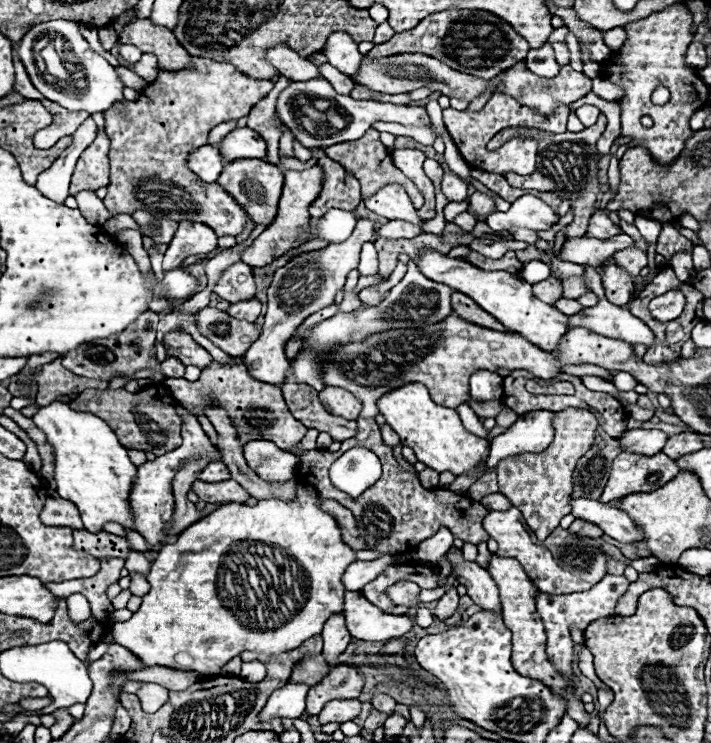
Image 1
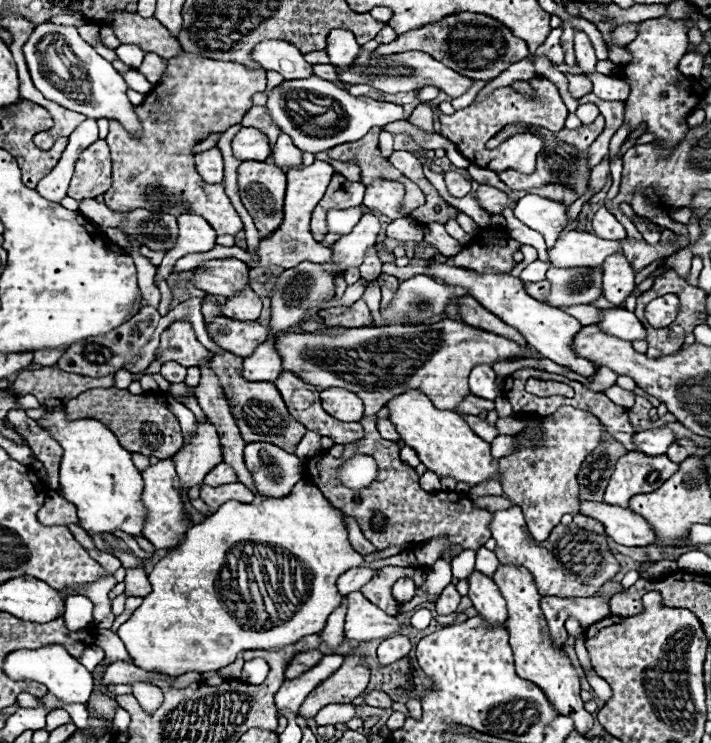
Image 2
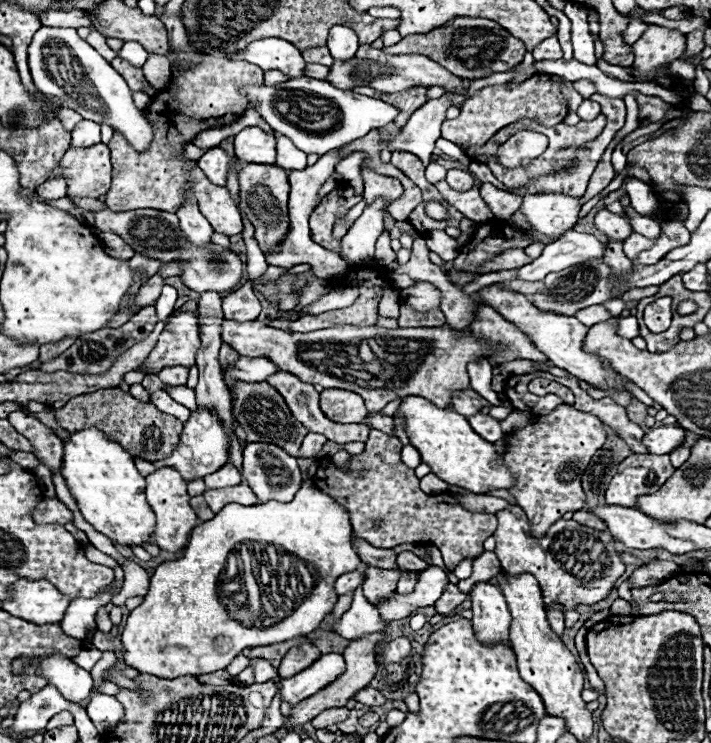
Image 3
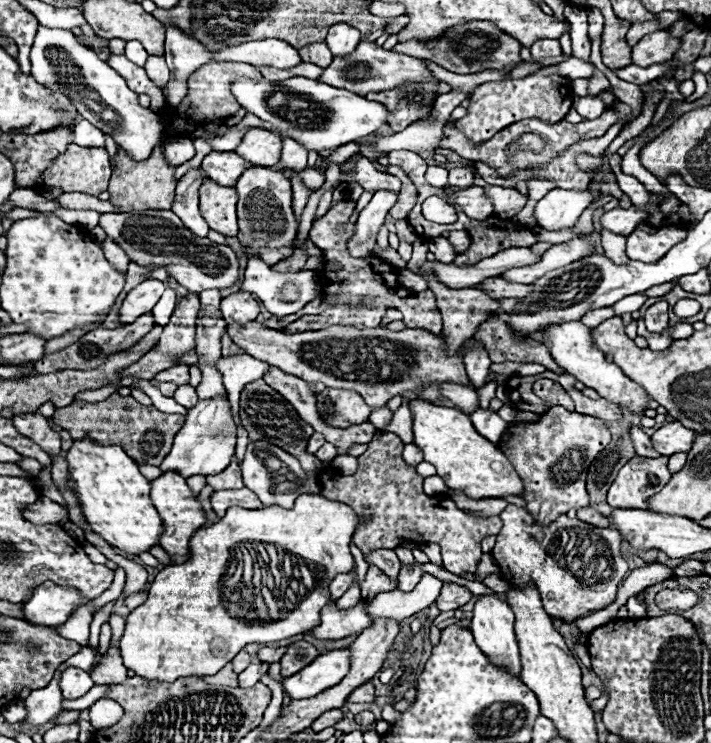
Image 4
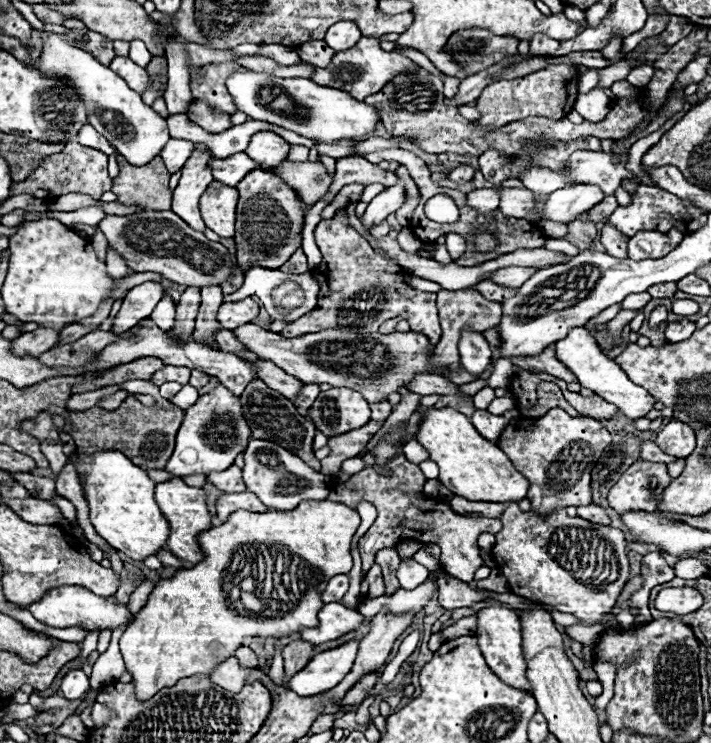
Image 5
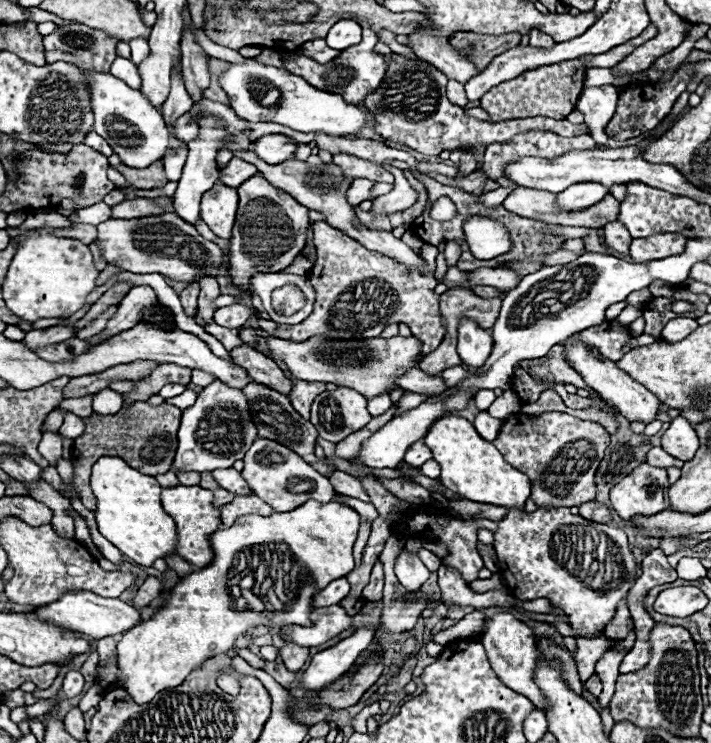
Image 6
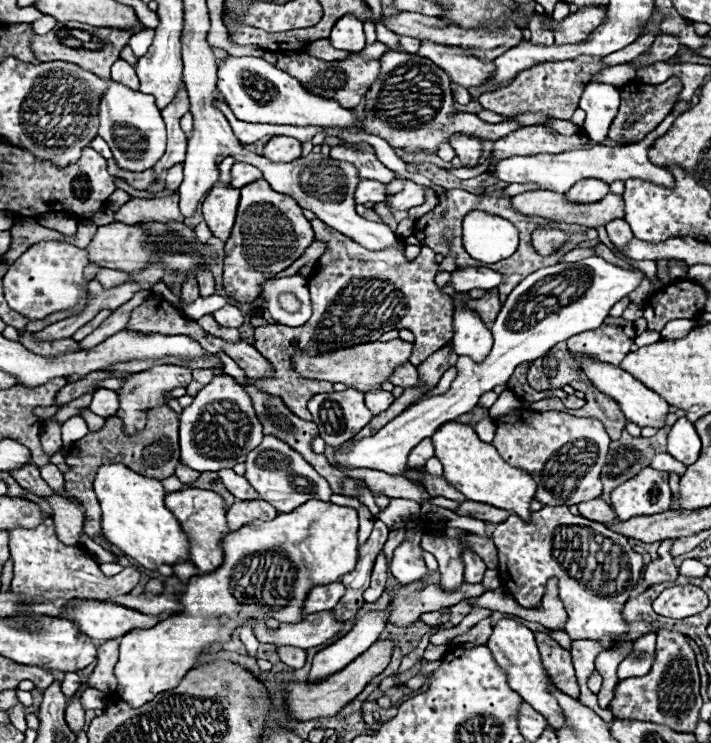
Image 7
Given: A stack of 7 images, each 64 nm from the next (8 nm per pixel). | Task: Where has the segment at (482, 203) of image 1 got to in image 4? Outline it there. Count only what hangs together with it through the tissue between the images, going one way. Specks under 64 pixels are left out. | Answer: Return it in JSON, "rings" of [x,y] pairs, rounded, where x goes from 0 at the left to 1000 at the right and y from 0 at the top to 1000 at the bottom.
{"rings":[[[681,250],[681,261],[689,266],[695,277],[695,288],[703,293],[720,293],[740,277],[740,264],[731,261],[723,253],[706,253],[706,250]]]}

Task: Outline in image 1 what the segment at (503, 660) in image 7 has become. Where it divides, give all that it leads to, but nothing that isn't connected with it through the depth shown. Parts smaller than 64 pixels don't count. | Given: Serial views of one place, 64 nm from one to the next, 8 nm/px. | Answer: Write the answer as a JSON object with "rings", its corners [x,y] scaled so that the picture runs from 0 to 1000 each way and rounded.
{"rings":[[[639,735],[633,738],[627,751],[633,756],[636,773],[644,773],[641,775],[644,786],[655,789],[658,802],[667,808],[667,813],[678,816],[678,821],[703,824],[700,791],[698,791],[695,781],[689,778],[689,773],[678,762],[672,762],[669,756],[655,756],[650,751],[650,740],[644,740]]]}

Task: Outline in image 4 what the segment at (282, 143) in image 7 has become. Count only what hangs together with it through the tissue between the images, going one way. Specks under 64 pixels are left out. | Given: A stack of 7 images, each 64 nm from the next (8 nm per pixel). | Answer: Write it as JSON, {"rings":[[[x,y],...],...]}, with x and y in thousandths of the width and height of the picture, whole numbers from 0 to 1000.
{"rings":[[[352,172],[343,180],[332,207],[363,223],[388,223],[394,215],[394,202],[397,186],[391,180],[368,172]]]}

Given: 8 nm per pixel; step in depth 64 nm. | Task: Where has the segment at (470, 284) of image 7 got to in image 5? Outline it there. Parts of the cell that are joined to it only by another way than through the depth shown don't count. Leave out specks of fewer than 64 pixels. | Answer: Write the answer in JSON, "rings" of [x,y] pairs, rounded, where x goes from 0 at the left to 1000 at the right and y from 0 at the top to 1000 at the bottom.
{"rings":[[[717,358],[717,361],[706,361],[695,369],[686,371],[686,377],[695,377],[698,382],[714,385],[714,388],[729,388],[734,385],[734,380],[740,380],[740,374],[745,374],[745,369],[754,369],[759,361],[731,361],[731,358]]]}

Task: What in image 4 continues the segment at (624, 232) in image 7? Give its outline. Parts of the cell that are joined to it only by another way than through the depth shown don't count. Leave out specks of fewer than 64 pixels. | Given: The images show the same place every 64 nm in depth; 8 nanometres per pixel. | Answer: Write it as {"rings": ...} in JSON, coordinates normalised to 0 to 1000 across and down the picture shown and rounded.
{"rings":[[[847,310],[847,334],[852,347],[858,347],[861,353],[869,353],[869,358],[875,358],[878,353],[883,353],[880,347],[880,320],[869,318],[869,315],[858,315],[855,310]]]}

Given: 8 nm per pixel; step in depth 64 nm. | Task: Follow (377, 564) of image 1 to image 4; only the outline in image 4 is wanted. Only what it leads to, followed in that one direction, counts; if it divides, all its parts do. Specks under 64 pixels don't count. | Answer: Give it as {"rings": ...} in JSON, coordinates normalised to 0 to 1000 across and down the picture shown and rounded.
{"rings":[[[475,773],[464,786],[467,808],[475,808],[498,786],[498,773]]]}

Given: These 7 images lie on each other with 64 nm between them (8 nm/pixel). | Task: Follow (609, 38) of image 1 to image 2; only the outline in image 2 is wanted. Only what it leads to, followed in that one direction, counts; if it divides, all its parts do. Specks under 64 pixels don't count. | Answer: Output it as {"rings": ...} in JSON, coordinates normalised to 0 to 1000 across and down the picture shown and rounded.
{"rings":[[[880,32],[880,35],[869,35],[869,38],[861,43],[861,57],[864,57],[864,59],[872,59],[872,62],[886,59],[886,57],[892,54],[895,35],[897,35],[897,32]]]}

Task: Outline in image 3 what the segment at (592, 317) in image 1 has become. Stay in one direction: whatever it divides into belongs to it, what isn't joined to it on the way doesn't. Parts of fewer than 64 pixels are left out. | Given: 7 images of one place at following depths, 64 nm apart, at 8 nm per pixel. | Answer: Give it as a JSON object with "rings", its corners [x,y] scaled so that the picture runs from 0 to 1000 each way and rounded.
{"rings":[[[861,425],[861,431],[866,433],[866,447],[880,455],[880,458],[889,458],[897,452],[897,433],[895,433],[895,425]]]}

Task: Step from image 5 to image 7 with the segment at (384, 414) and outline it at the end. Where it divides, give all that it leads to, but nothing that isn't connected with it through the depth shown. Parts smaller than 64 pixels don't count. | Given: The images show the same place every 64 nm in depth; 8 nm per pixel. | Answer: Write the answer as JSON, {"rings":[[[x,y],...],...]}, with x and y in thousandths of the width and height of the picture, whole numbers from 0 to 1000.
{"rings":[[[529,525],[529,528],[518,528],[515,530],[515,546],[523,557],[534,557],[537,552],[546,552],[549,541],[554,541],[551,528],[543,525]]]}

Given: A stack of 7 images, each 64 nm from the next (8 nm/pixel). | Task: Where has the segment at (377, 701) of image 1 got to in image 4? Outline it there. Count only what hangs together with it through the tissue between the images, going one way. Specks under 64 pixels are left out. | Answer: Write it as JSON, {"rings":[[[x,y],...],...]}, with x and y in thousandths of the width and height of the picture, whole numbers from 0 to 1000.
{"rings":[[[515,918],[512,923],[501,926],[489,939],[489,945],[515,945],[515,948],[523,948],[526,942],[529,942],[529,934],[526,934],[523,918]]]}

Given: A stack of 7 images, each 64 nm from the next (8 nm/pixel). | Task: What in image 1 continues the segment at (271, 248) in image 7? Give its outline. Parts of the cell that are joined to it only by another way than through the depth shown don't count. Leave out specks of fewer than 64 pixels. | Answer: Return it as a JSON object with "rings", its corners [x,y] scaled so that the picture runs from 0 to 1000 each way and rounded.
{"rings":[[[338,213],[338,215],[326,215],[321,221],[315,221],[312,234],[307,237],[307,248],[323,258],[352,288],[352,293],[360,301],[380,301],[388,293],[388,280],[391,280],[391,266],[397,258],[397,248],[399,248],[399,234],[377,221],[374,215],[363,215],[363,213]]]}

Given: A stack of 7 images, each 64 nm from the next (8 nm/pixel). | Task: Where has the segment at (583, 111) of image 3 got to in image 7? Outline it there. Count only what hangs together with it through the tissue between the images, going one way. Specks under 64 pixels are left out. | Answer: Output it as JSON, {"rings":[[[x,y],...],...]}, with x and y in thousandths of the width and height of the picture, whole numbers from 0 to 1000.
{"rings":[[[827,113],[816,129],[816,145],[824,151],[824,164],[819,170],[821,180],[835,188],[847,191],[855,183],[855,172],[869,151],[872,129],[869,118],[858,113]]]}

